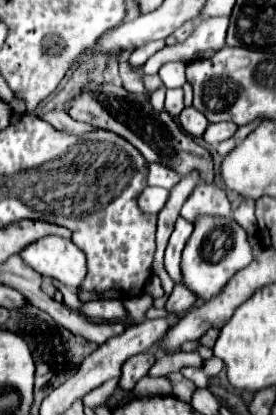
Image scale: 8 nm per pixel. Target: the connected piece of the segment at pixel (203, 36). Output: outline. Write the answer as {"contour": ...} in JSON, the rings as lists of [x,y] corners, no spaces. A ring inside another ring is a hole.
{"contour":[[[214,17],[214,19],[200,21],[196,23],[194,33],[184,43],[166,45],[158,53],[154,53],[146,61],[142,71],[152,75],[152,73],[158,73],[158,69],[168,61],[190,63],[198,57],[198,53],[220,51],[226,45],[226,29],[228,29],[228,17]]]}

